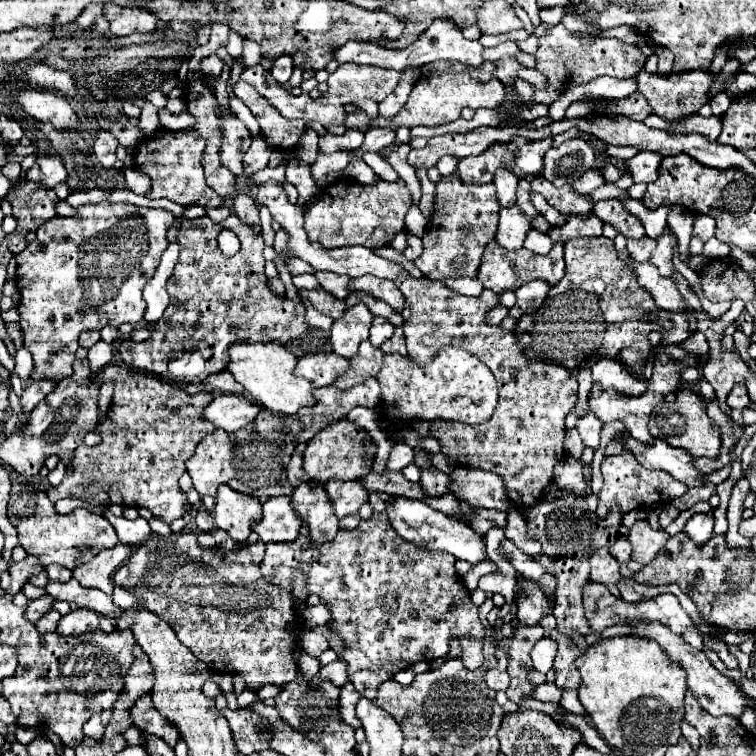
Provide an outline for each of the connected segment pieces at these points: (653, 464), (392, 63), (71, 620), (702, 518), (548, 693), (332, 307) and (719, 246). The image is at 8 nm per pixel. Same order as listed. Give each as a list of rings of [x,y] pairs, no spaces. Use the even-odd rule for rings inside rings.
[[[632,437],[626,441],[626,447],[634,453],[634,457],[646,467],[646,469],[660,469],[670,473],[676,481],[688,485],[688,487],[700,487],[704,485],[704,477],[694,465],[694,457],[684,451],[670,447],[664,441],[656,441],[656,445],[648,447],[644,443],[636,443]]]
[[[436,19],[428,31],[424,31],[416,43],[412,43],[406,49],[384,49],[378,47],[374,43],[356,43],[356,41],[348,41],[342,47],[334,47],[332,55],[334,59],[342,65],[342,63],[360,63],[360,65],[376,65],[376,67],[388,67],[394,71],[404,71],[404,69],[412,69],[412,67],[422,67],[428,65],[432,61],[438,59],[450,59],[450,61],[460,61],[460,63],[474,63],[476,67],[482,65],[482,45],[480,41],[468,41],[462,35],[462,29],[456,27],[454,23],[450,23],[448,19]]]
[[[74,609],[68,615],[64,615],[58,623],[60,635],[82,635],[88,631],[101,630],[110,633],[115,630],[114,622],[96,611],[90,609]]]
[[[696,513],[688,519],[688,523],[684,525],[684,533],[698,545],[702,547],[710,537],[712,537],[712,527],[714,527],[714,517],[712,513],[708,515],[702,515],[702,513]]]
[[[544,683],[544,685],[538,685],[538,689],[536,689],[536,695],[534,695],[536,699],[540,699],[540,701],[560,701],[560,697],[562,697],[562,693],[558,691],[558,685],[556,683]]]
[[[298,289],[296,295],[300,299],[308,299],[314,309],[318,309],[320,313],[324,313],[324,315],[328,315],[332,319],[340,319],[344,315],[344,311],[346,311],[346,301],[336,299],[334,295],[328,295],[324,289],[314,289],[314,291]]]
[[[712,237],[706,243],[710,243],[711,259],[719,259],[730,254],[730,247],[715,237]]]

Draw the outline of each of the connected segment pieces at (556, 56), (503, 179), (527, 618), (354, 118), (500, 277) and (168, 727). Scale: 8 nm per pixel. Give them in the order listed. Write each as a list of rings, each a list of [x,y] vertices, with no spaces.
[[[562,23],[554,25],[552,29],[548,29],[548,33],[538,39],[538,51],[536,51],[534,57],[536,57],[536,69],[546,77],[546,85],[548,85],[548,87],[546,87],[546,89],[536,89],[536,87],[534,87],[536,93],[532,95],[530,101],[524,101],[524,99],[518,95],[518,91],[514,89],[514,81],[518,79],[518,69],[522,67],[522,65],[518,63],[518,59],[516,59],[516,57],[502,57],[502,59],[496,61],[496,73],[494,73],[494,75],[496,75],[506,87],[512,87],[514,103],[516,103],[516,105],[524,105],[524,107],[532,107],[534,103],[550,105],[550,103],[554,103],[554,101],[558,99],[560,94],[566,92],[562,87],[567,87],[568,90],[568,85],[588,83],[588,81],[592,81],[592,79],[596,79],[596,77],[602,77],[602,75],[610,75],[610,77],[618,77],[618,79],[628,79],[628,77],[638,75],[638,73],[642,71],[644,63],[646,63],[646,57],[644,57],[644,55],[640,53],[640,49],[634,47],[634,45],[626,45],[624,41],[618,41],[618,39],[602,39],[602,37],[598,37],[598,39],[580,39],[580,37],[576,37],[572,31],[568,31]]]
[[[500,169],[500,171],[496,171],[494,185],[496,185],[496,189],[498,189],[498,201],[500,201],[502,207],[516,205],[518,177],[516,177],[512,171],[508,171],[508,169]]]
[[[518,575],[516,583],[516,617],[522,625],[538,625],[542,617],[552,613],[552,597],[546,595],[540,587],[540,583],[530,581],[522,575]]]
[[[356,109],[354,112],[347,113],[346,125],[348,129],[356,129],[359,131],[366,131],[366,125],[368,125],[368,117],[362,109]]]
[[[496,241],[488,243],[482,255],[482,263],[478,267],[478,279],[482,281],[484,289],[490,289],[494,293],[504,293],[504,291],[516,291],[518,287],[534,281],[534,279],[544,279],[548,283],[558,283],[564,277],[564,247],[562,243],[556,243],[550,251],[550,255],[540,257],[534,255],[532,251],[520,249],[520,251],[504,251]]]
[[[142,695],[138,701],[136,701],[136,707],[132,709],[132,715],[134,715],[134,725],[140,727],[144,733],[150,733],[150,735],[156,735],[160,739],[164,739],[170,747],[174,747],[180,739],[180,733],[176,729],[176,725],[172,725],[166,717],[160,715],[160,711],[154,707],[150,695]]]

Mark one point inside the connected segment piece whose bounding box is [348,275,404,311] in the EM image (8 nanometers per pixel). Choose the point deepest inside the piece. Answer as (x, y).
(383, 289)

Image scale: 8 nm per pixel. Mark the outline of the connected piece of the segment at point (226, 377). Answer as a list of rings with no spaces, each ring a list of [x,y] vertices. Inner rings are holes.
[[[220,371],[204,379],[204,383],[188,383],[184,389],[188,395],[194,395],[198,391],[220,391],[220,393],[234,393],[234,395],[244,395],[244,387],[234,379],[230,371]]]

